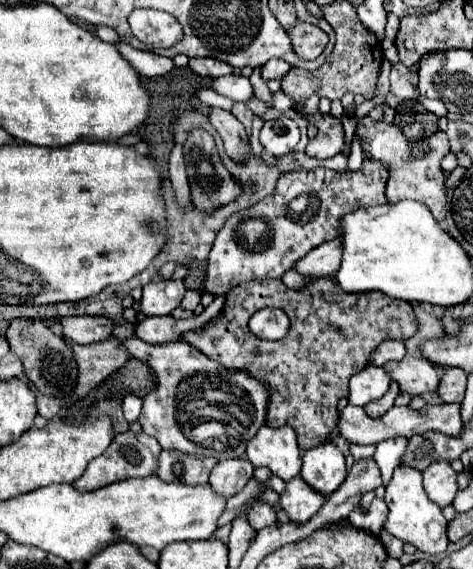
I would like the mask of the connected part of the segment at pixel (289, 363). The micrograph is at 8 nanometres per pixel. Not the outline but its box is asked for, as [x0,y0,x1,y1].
[181,277,417,451]

